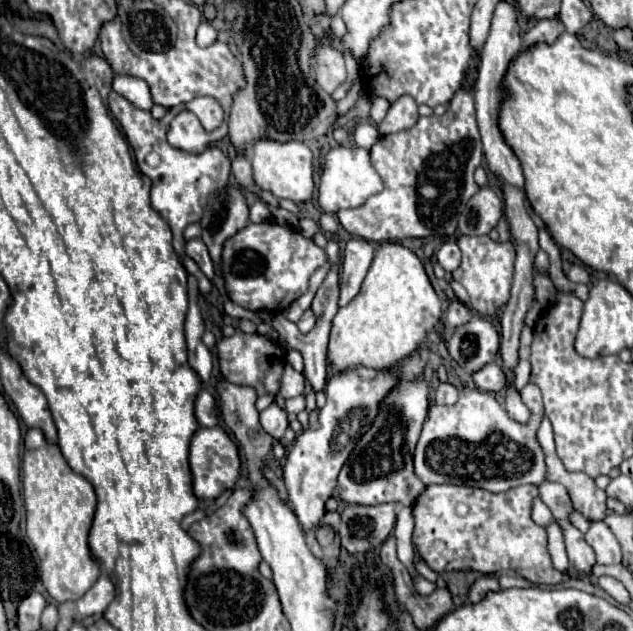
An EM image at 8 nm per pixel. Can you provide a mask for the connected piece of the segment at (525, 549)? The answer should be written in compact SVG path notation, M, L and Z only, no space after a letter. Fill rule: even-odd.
M426 486L414 502L414 536L412 542L422 560L434 570L476 570L502 572L512 570L538 586L554 586L562 572L554 570L546 550L546 530L530 518L536 486L516 486L502 494L490 494L472 486Z

